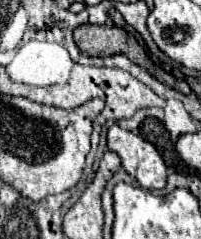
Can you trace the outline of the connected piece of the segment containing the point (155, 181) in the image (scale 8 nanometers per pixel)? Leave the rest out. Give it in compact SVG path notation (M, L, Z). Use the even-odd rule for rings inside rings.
M117 124L109 126L107 148L121 158L125 172L135 178L147 190L159 190L165 186L165 164L153 144L141 136L119 128Z

